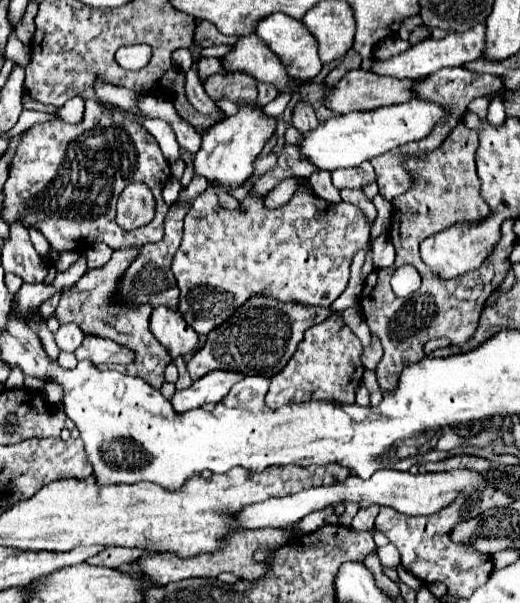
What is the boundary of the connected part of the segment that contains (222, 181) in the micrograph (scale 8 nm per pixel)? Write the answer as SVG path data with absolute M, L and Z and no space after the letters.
M238 102L238 112L234 116L226 116L202 136L202 148L194 158L194 172L208 178L208 182L216 188L224 208L235 209L240 206L240 202L228 194L228 186L238 188L248 180L248 176L254 172L254 160L262 152L264 144L272 138L274 130L276 118L266 116L258 104Z

